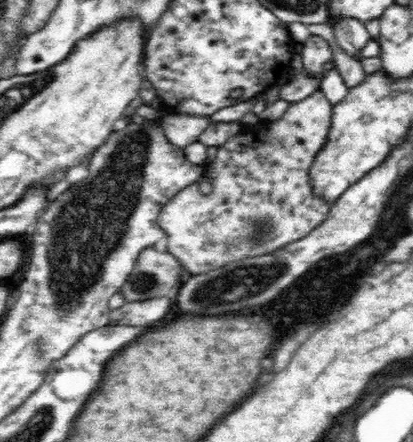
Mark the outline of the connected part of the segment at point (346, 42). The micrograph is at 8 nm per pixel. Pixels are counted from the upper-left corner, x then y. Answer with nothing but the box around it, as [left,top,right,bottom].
[333,18,372,57]

